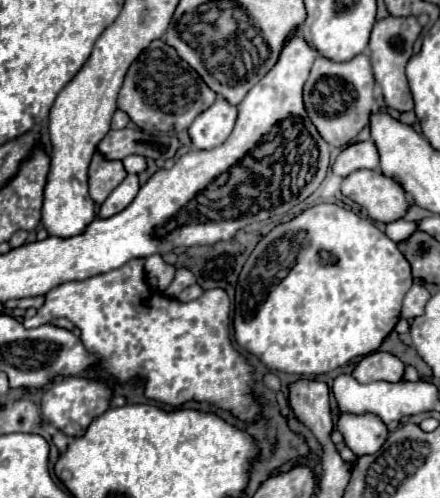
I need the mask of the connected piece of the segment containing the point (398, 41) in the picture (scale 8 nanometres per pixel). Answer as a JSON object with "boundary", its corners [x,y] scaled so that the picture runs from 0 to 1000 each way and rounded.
{"boundary":[[[880,32],[870,40],[861,40],[843,64],[843,133],[848,133],[848,149],[852,149],[852,165],[866,173],[870,181],[870,197],[875,209],[884,217],[898,217],[907,225],[930,225],[939,221],[939,197],[925,173],[925,157],[920,157],[920,129],[930,124],[930,116],[939,112],[939,88],[948,80],[957,64],[957,48],[948,44],[943,32],[925,32],[925,36],[902,36],[902,32]]]}

